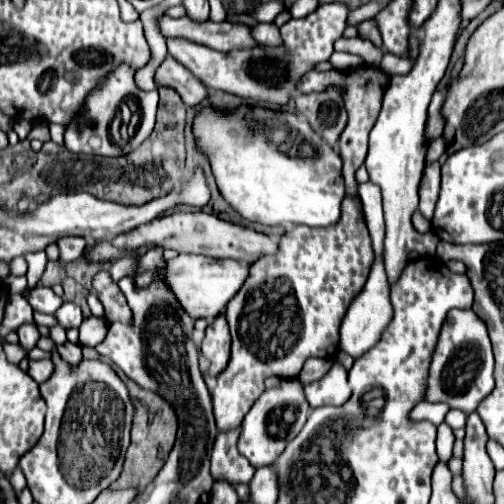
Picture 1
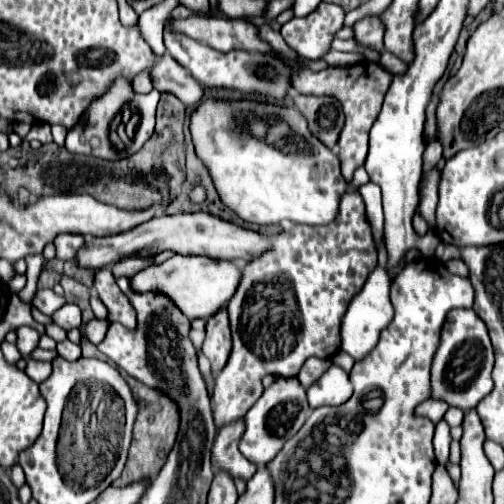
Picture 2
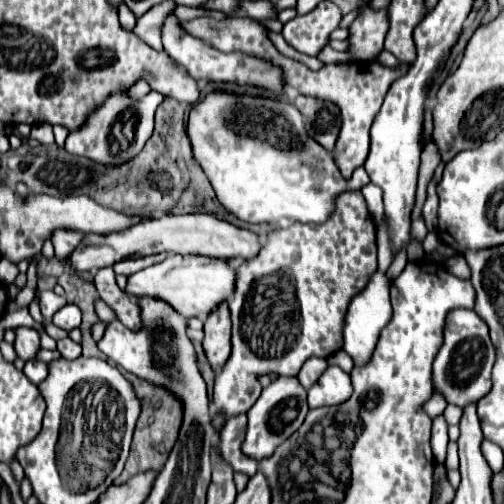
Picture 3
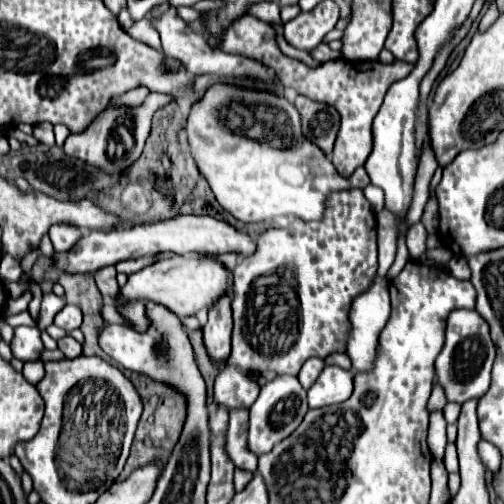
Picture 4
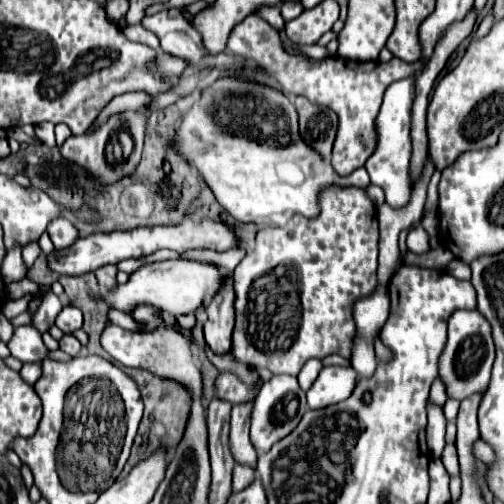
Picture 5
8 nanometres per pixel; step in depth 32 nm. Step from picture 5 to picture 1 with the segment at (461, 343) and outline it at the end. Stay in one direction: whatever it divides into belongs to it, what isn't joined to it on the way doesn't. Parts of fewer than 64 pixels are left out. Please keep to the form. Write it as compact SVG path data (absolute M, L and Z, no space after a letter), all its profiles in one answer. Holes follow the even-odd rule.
M450 310L432 354L424 402L444 402L464 414L476 412L494 388L494 356L486 324L472 310Z

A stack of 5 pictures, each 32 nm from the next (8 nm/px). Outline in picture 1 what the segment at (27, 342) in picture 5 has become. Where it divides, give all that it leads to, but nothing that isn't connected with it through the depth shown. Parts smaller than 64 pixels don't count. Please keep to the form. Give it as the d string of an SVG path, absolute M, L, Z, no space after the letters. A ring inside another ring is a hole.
M32 322L32 324L22 324L18 328L18 336L20 336L20 344L26 350L32 350L40 338L40 332L38 332L38 326Z

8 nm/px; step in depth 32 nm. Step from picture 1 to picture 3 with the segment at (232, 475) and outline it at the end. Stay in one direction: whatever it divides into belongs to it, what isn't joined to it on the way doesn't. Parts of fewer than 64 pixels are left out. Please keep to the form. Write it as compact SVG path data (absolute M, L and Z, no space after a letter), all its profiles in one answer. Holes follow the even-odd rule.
M246 414L234 416L234 420L228 420L220 430L220 438L214 450L234 472L252 476L258 470L258 464L254 460L248 460L248 456L240 452L240 440L244 440L244 424L246 424Z

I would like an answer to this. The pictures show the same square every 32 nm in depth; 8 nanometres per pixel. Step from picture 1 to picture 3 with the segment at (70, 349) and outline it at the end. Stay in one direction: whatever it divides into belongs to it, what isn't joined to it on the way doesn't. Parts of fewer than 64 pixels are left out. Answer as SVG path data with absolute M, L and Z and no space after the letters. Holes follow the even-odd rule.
M64 338L58 342L58 352L62 354L62 358L66 360L76 360L80 356L80 344L72 342L70 338Z

